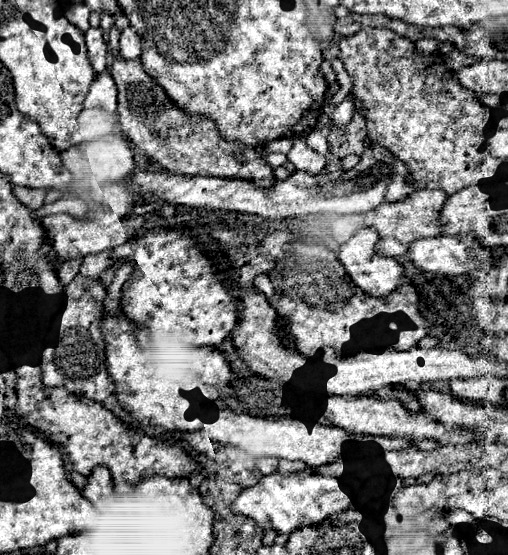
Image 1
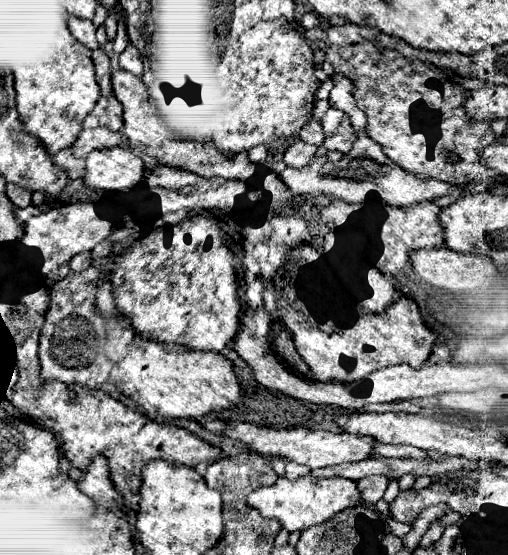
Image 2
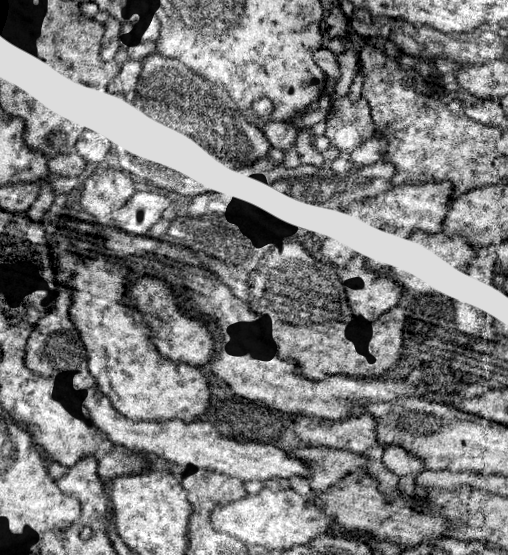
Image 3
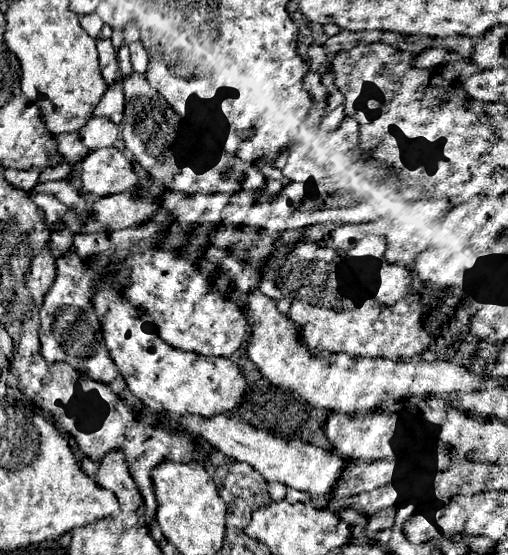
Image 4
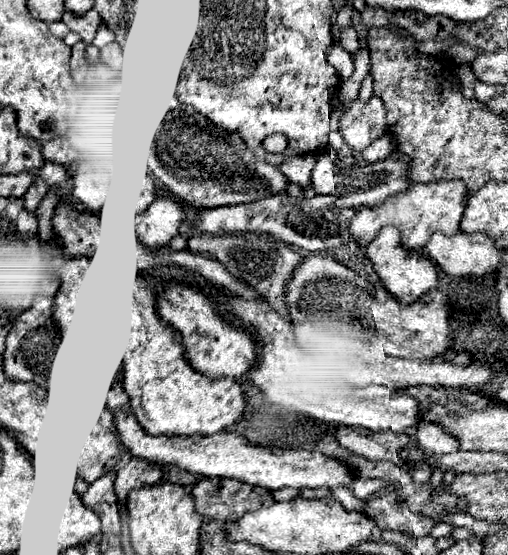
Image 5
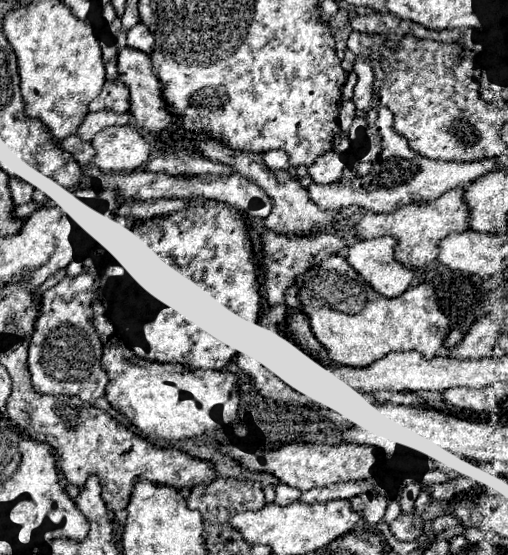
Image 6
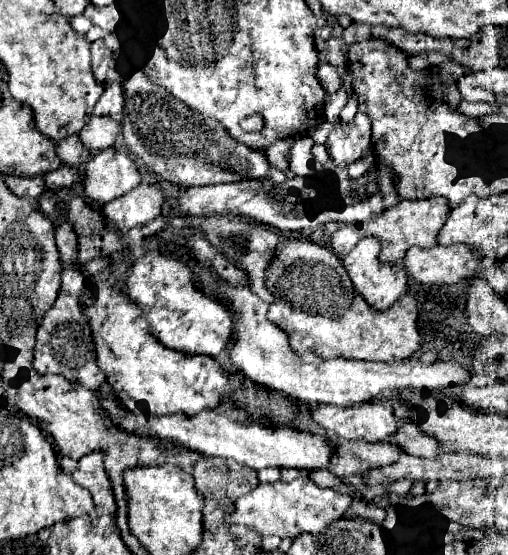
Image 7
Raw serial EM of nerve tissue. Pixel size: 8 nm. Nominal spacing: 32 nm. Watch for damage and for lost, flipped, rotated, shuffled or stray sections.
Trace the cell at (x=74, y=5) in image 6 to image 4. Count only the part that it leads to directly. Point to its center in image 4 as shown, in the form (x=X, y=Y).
(x=93, y=24)

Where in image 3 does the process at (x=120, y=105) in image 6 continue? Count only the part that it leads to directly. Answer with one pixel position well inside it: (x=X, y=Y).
(x=127, y=82)

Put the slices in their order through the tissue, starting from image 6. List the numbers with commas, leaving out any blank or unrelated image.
6, 2, 1, 4, 7, 5, 3

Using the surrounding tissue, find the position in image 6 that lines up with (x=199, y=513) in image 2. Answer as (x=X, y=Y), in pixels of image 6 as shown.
(x=177, y=534)

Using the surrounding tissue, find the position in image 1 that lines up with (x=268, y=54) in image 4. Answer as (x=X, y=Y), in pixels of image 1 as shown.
(x=282, y=36)

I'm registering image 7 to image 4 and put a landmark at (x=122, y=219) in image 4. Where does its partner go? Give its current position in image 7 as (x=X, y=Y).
(x=126, y=220)

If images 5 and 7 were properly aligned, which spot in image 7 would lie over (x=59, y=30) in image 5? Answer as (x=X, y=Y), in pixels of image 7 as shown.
(x=80, y=26)

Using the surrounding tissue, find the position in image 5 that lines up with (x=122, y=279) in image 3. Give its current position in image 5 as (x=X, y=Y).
(x=155, y=292)

